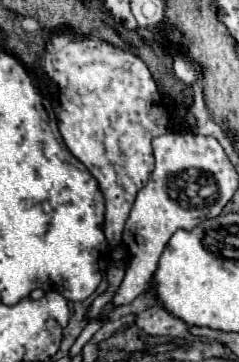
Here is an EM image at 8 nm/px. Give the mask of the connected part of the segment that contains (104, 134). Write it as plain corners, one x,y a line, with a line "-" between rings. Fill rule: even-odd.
98,37
64,45
50,55
50,61
56,91
54,111
62,139
100,183
106,199
104,235
110,245
118,245
136,193
146,185
154,169
150,141
162,135
168,125
162,93
136,53

